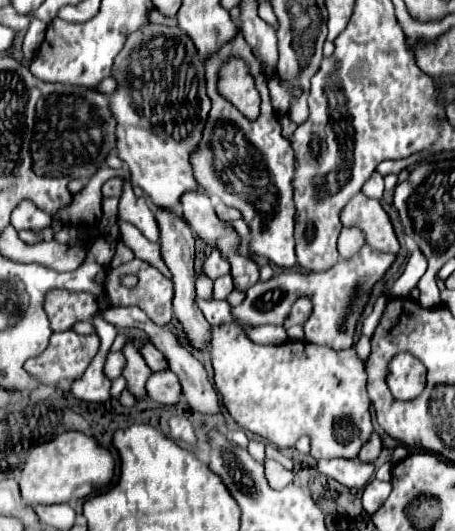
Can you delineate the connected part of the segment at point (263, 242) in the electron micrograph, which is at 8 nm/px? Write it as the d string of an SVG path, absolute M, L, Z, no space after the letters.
M238 32L238 36L234 40L230 40L230 44L224 44L222 50L236 50L238 56L242 56L248 64L250 70L254 74L256 88L262 100L262 112L258 116L258 120L250 122L248 118L244 118L230 102L226 102L224 98L218 96L216 92L216 84L212 84L212 66L216 68L216 56L208 56L206 58L206 90L208 96L212 100L212 110L208 114L204 132L202 132L202 140L198 144L198 148L194 148L194 152L190 152L190 164L194 168L194 178L198 180L198 184L202 186L202 190L210 196L218 196L226 206L236 208L242 218L246 220L248 228L250 228L250 244L248 244L248 252L254 256L262 256L266 260L270 260L272 264L276 264L278 268L294 268L296 266L296 254L294 254L294 204L292 204L292 176L294 176L294 150L290 146L290 142L282 136L282 128L280 122L270 106L270 94L267 88L267 80L263 73L262 61L256 58L254 62L254 52L250 52L250 46L246 44L244 36Z

